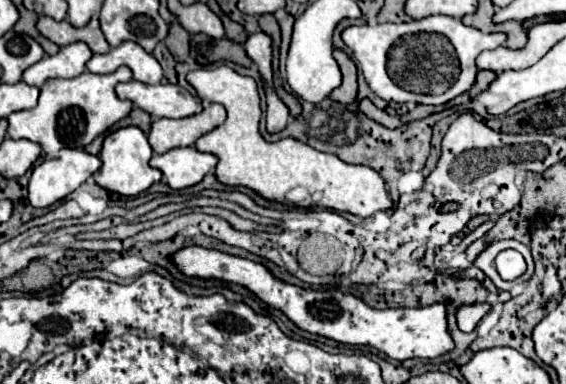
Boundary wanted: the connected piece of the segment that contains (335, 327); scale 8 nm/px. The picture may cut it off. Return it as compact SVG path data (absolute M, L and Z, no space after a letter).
M185 246L169 256L169 262L185 276L203 280L223 280L229 284L245 286L267 306L281 310L301 330L331 338L343 344L365 344L385 352L393 360L407 358L437 358L453 350L453 340L447 330L445 304L431 304L423 308L369 308L363 300L341 290L305 290L277 280L263 264L207 250L201 246Z

